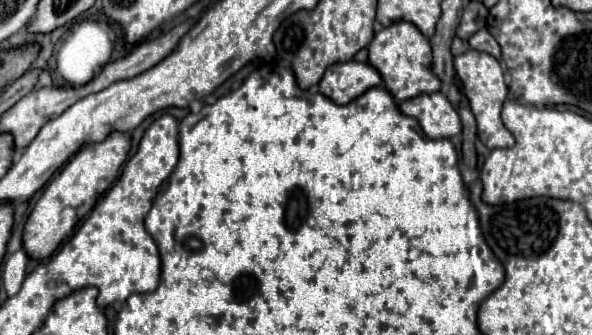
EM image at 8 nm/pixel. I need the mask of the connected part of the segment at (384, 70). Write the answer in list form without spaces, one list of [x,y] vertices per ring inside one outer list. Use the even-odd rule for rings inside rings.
[[[408,21],[392,23],[390,27],[384,27],[380,33],[374,35],[370,47],[368,47],[368,63],[378,69],[378,73],[384,79],[386,89],[394,95],[398,103],[412,99],[422,93],[434,93],[440,91],[442,83],[432,73],[432,49],[430,41],[420,33],[416,25],[410,25]]]

